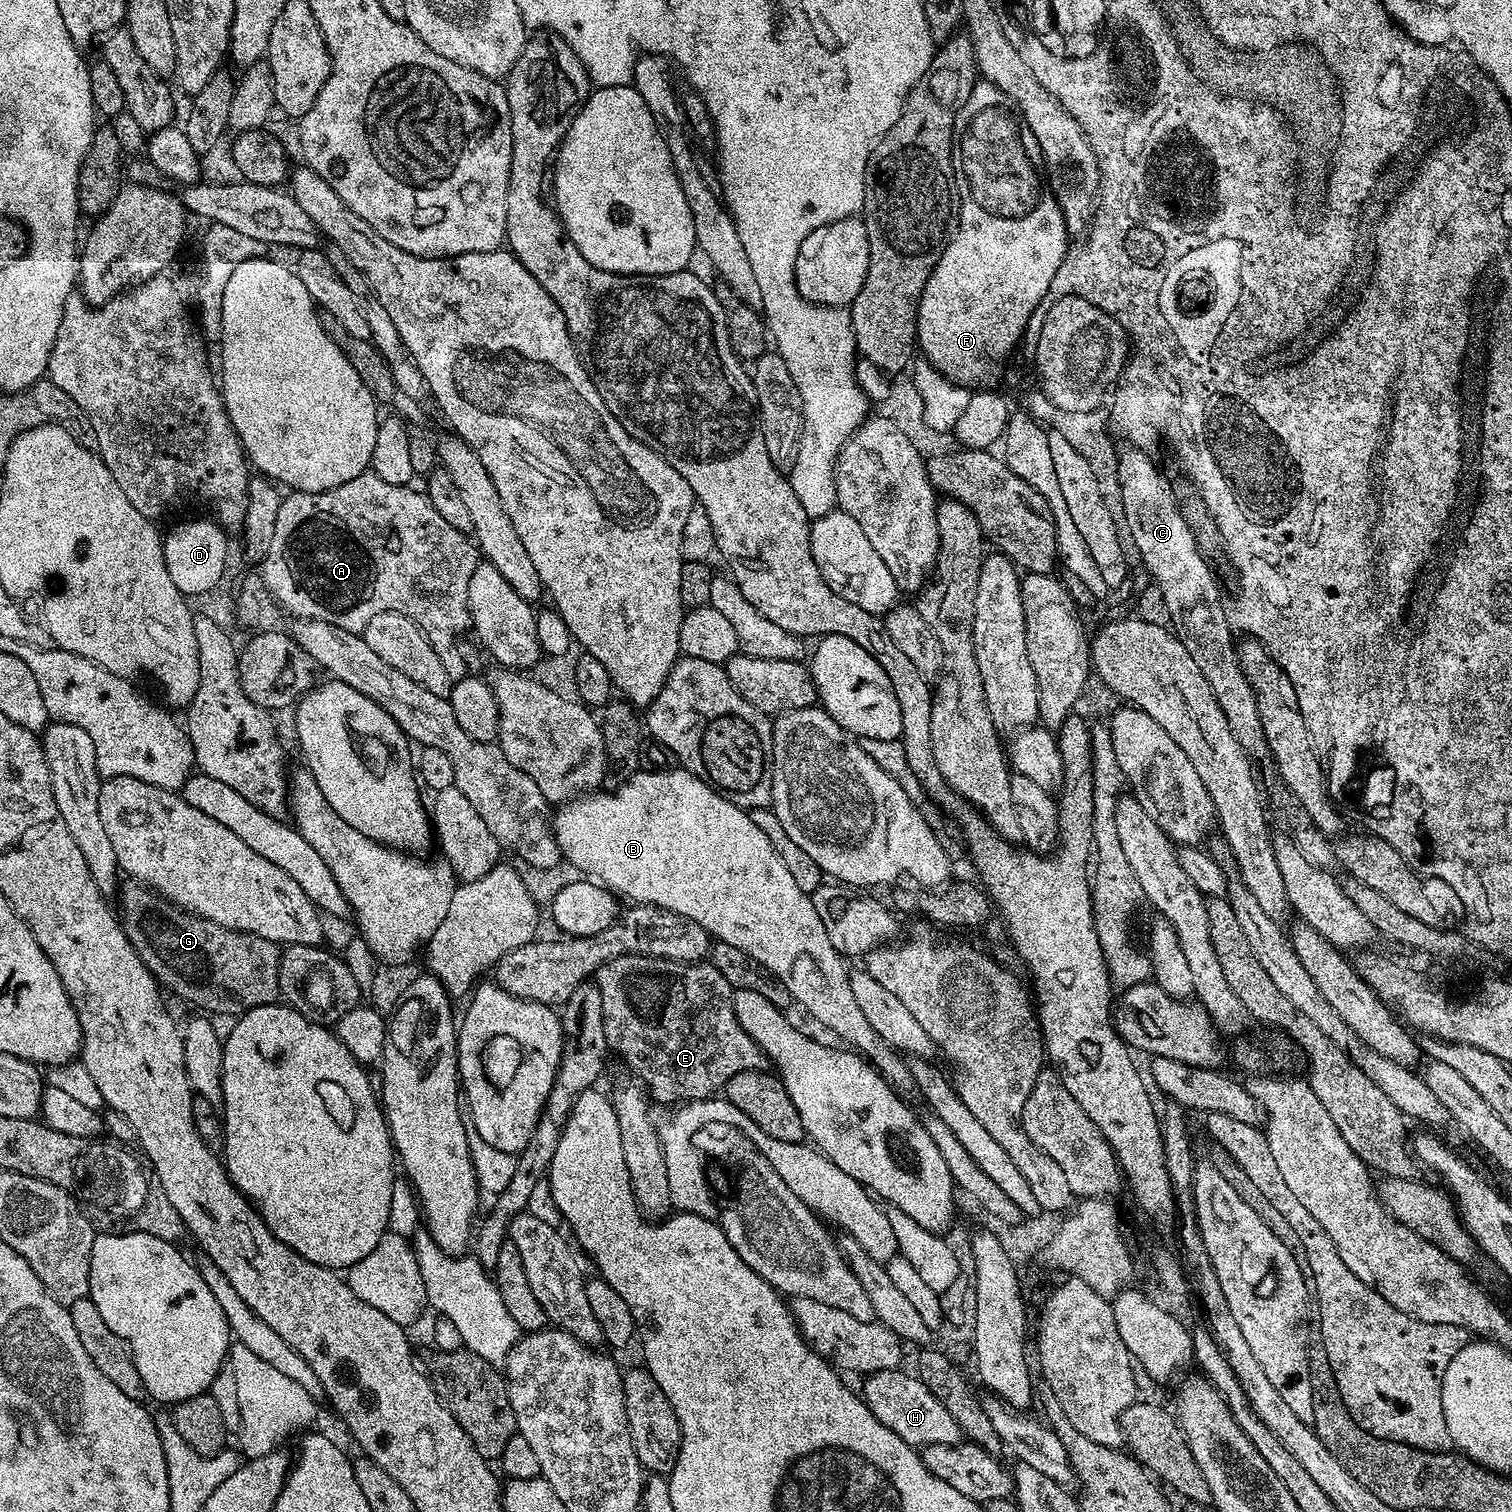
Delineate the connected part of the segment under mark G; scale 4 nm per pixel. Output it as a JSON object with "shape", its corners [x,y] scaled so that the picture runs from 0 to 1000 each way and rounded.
{"shape":[[[85,583],[78,590],[78,608],[82,612],[83,620],[89,626],[91,634],[109,654],[111,653],[116,659],[130,664],[130,667],[136,670],[146,669],[148,672],[158,673],[159,670],[166,667],[182,664],[186,661],[185,644],[186,625],[179,623],[176,620],[171,620],[168,618],[163,618],[157,615],[152,615],[149,612],[144,612],[144,610],[139,610],[133,606],[128,606],[121,601],[103,592],[95,585]]]}

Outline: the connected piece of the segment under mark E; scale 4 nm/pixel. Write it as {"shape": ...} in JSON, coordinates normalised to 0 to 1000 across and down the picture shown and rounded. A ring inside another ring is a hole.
{"shape":[[[415,632],[406,634],[402,638],[398,638],[393,644],[393,649],[398,657],[398,665],[399,666],[399,675],[401,676],[400,684],[403,694],[407,697],[408,696],[413,700],[413,704],[415,706],[415,708],[430,721],[431,727],[433,729],[435,728],[435,729],[439,730],[437,731],[449,731],[456,728],[468,728],[473,726],[479,720],[480,716],[483,716],[483,713],[485,713],[485,710],[502,709],[509,706],[508,699],[505,698],[505,695],[501,692],[501,689],[499,689],[499,687],[496,687],[496,684],[493,684],[493,681],[491,681],[491,679],[485,671],[485,663],[484,662],[485,654],[483,652],[483,649],[480,649],[480,647],[478,647],[478,644],[475,644],[475,642],[470,636],[452,637],[451,636],[439,635],[438,633]]]}

